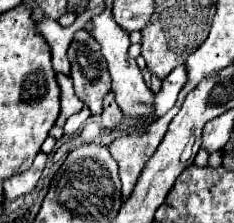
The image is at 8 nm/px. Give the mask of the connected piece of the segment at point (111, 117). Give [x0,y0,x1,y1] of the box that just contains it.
[101,91,123,129]

